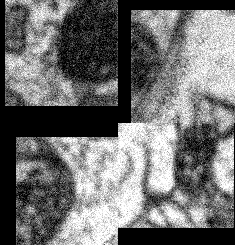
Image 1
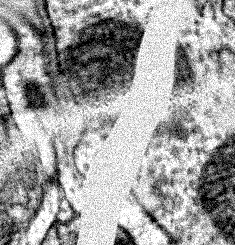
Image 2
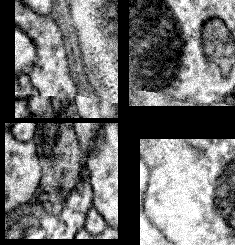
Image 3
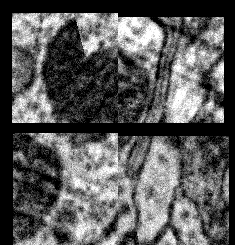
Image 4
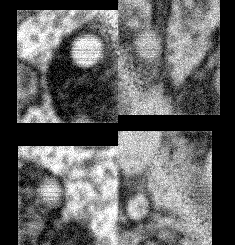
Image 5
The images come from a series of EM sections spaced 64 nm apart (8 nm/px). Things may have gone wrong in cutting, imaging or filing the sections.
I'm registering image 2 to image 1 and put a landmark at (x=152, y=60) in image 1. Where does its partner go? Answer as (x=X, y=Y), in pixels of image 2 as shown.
(x=77, y=63)

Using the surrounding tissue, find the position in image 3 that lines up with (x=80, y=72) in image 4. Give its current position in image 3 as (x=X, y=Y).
(x=148, y=48)

